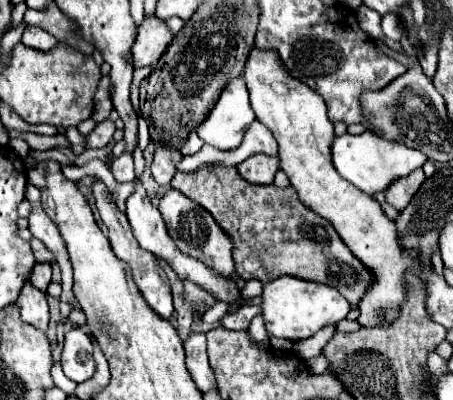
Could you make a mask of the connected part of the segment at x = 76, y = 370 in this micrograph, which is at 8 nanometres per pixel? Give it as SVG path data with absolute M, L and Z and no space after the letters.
M82 329L66 331L62 349L62 369L66 377L76 383L82 383L94 375L92 341Z

